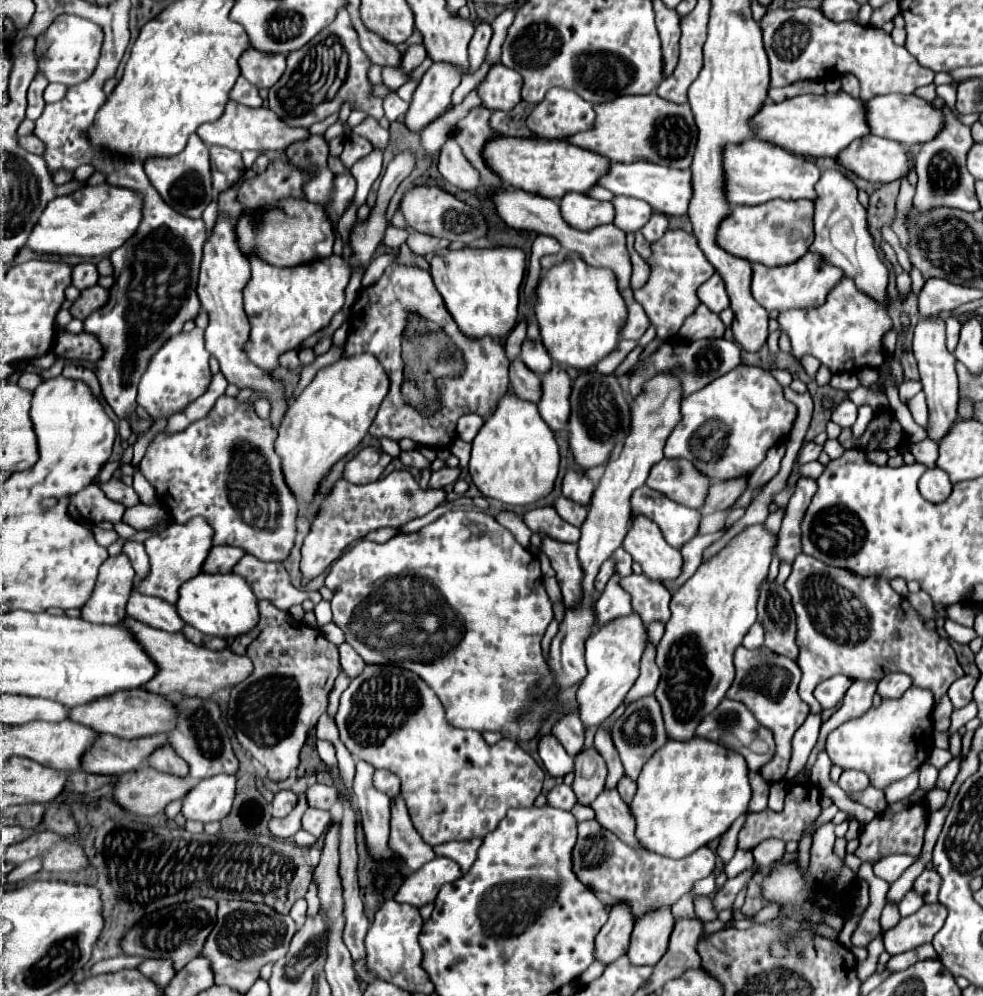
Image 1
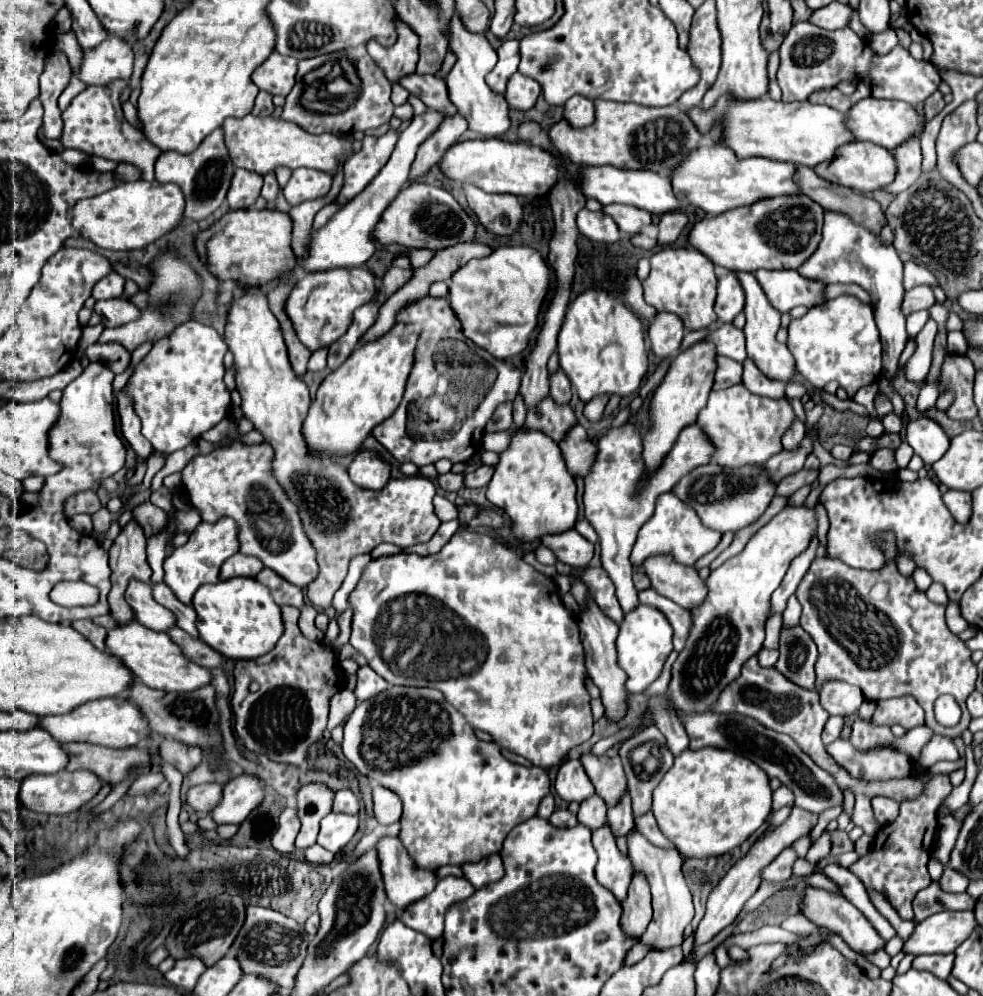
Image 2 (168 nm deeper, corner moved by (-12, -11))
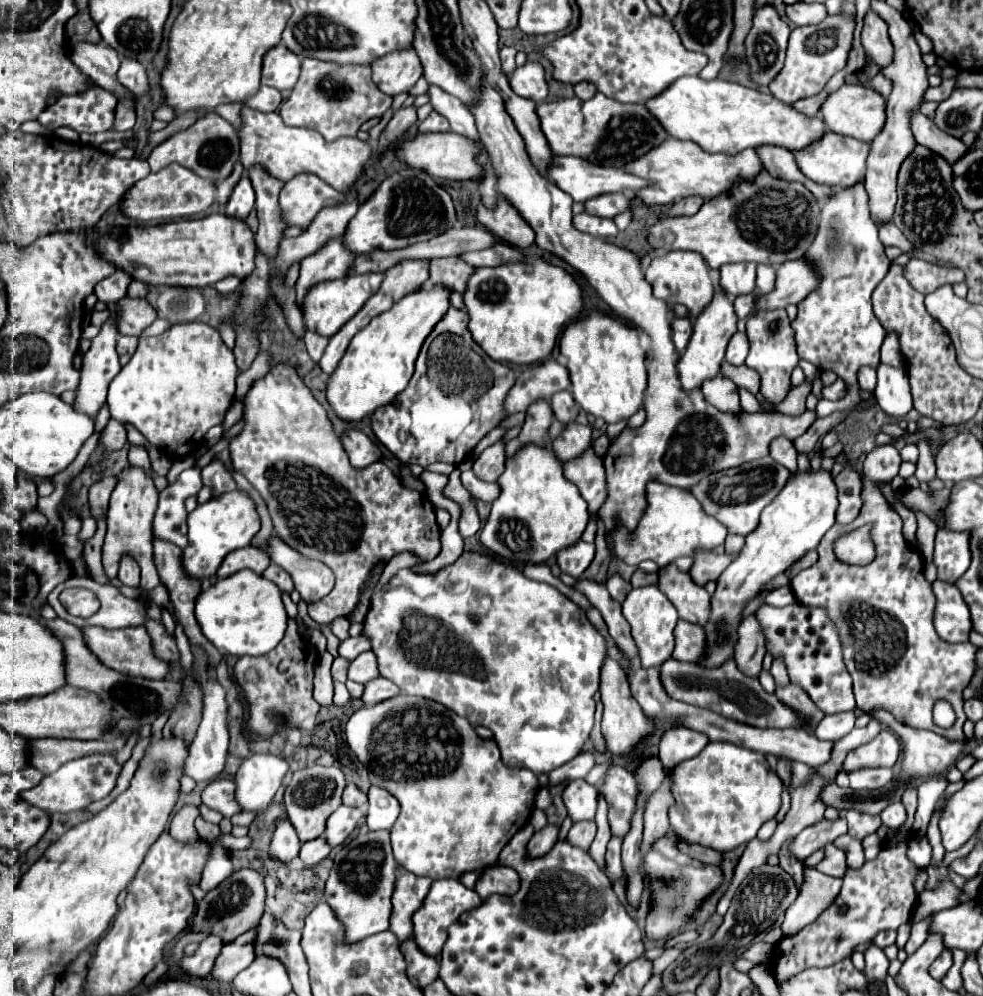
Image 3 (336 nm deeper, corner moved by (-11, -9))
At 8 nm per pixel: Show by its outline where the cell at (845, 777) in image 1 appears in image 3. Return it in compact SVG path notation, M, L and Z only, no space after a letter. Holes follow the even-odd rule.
M895 802L895 804L889 804L883 812L881 812L881 820L883 820L883 826L887 828L897 828L901 826L901 822L905 822L905 808L901 802Z

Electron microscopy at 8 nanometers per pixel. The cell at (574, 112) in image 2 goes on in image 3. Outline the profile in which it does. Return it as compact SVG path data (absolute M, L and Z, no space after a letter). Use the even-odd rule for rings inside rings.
M581 82L581 84L577 84L575 86L575 96L579 98L579 100L589 100L589 98L593 98L593 94L595 94L597 90L595 90L595 86L593 84L587 84L587 82Z

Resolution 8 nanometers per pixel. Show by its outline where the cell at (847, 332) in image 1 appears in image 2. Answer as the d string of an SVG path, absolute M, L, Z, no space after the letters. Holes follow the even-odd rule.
M850 294L818 304L802 318L792 320L786 346L794 354L796 368L806 382L822 388L830 380L836 380L848 392L848 400L854 398L858 388L876 382L882 374L882 344L874 314L868 304Z

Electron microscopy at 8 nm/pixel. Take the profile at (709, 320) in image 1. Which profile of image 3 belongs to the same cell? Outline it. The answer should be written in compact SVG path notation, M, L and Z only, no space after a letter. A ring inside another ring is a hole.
M735 332L733 338L729 340L725 360L729 364L733 364L733 366L741 366L741 364L745 364L747 352L749 352L749 340L747 340L747 336L743 332Z

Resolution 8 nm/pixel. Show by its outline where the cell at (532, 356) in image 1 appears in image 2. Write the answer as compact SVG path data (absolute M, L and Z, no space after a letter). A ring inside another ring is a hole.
M560 370L554 372L554 376L550 376L550 398L556 404L568 404L572 398L572 384Z

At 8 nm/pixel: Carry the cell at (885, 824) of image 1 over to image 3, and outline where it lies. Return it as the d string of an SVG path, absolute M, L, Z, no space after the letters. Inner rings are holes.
M913 784L905 788L901 802L907 810L905 824L897 830L895 836L887 838L875 860L865 862L857 870L847 868L843 876L843 888L835 902L837 906L841 906L841 902L847 904L849 910L843 916L837 914L837 910L827 910L813 924L805 926L801 932L789 938L783 938L777 944L775 966L773 966L773 974L777 980L785 980L809 966L831 966L833 962L851 956L853 946L871 942L879 930L899 928L901 924L911 920L911 908L917 900L915 878L919 872L919 868L907 858L907 848L917 810L917 788Z

